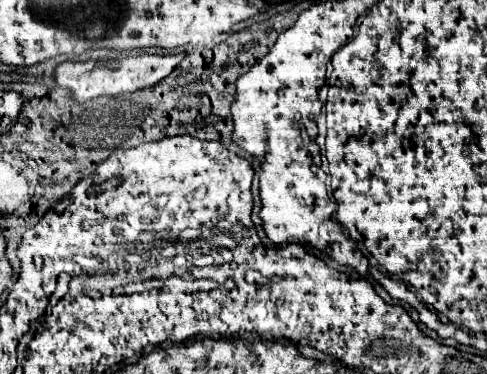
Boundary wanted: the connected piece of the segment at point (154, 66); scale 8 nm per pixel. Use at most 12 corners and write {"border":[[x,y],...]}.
{"border":[[136,55],[116,69],[62,63],[56,83],[74,101],[152,87],[182,55]]}

